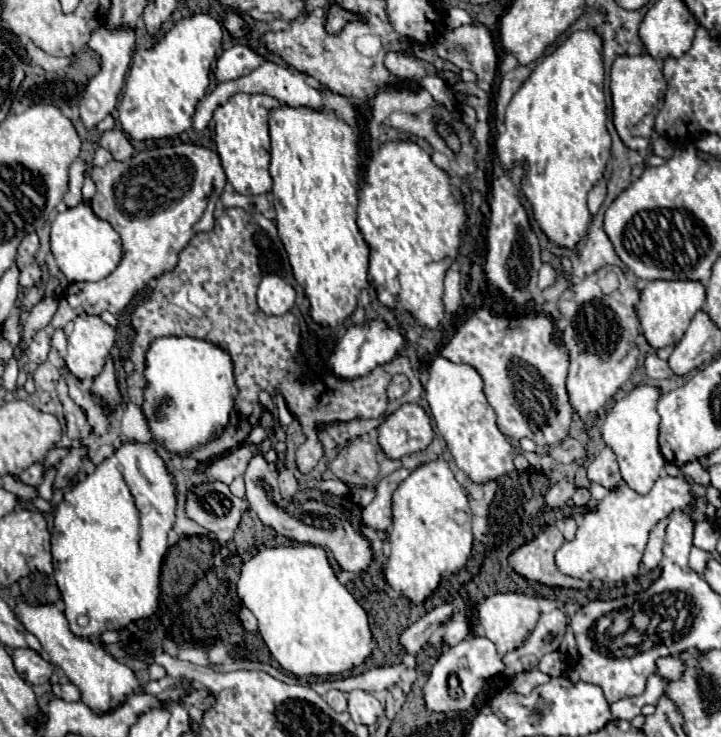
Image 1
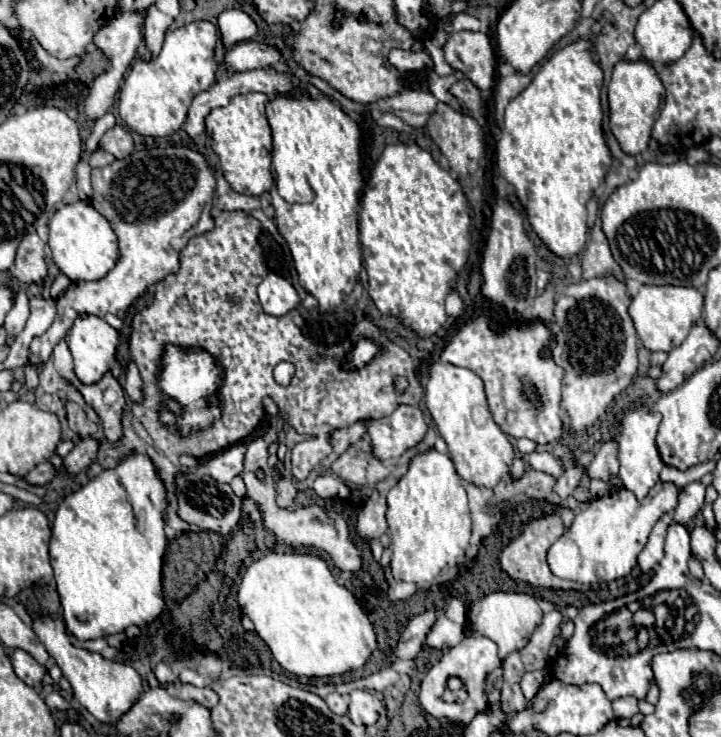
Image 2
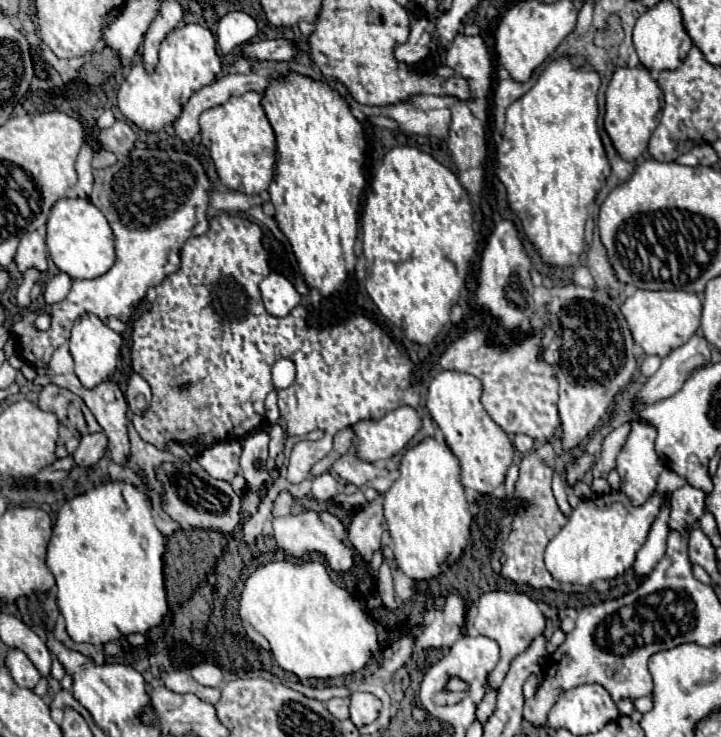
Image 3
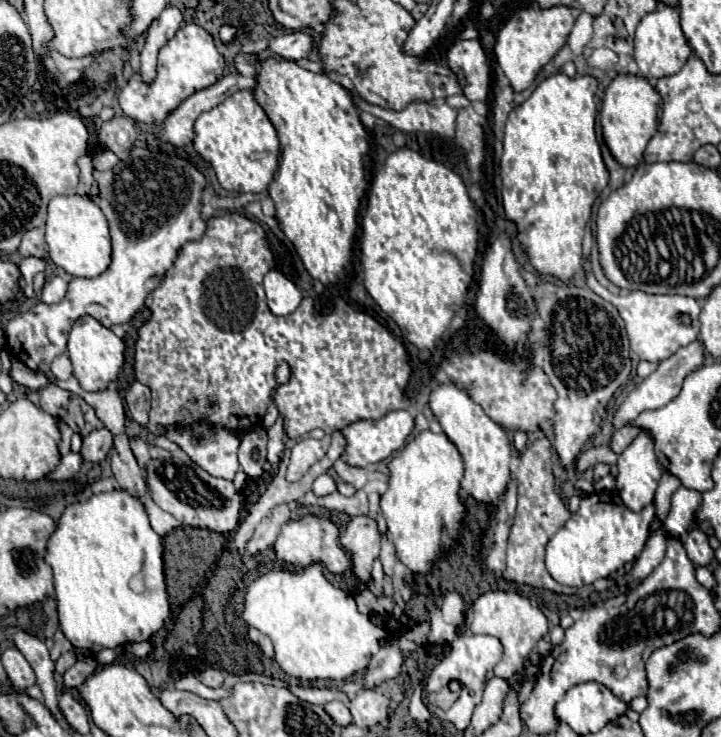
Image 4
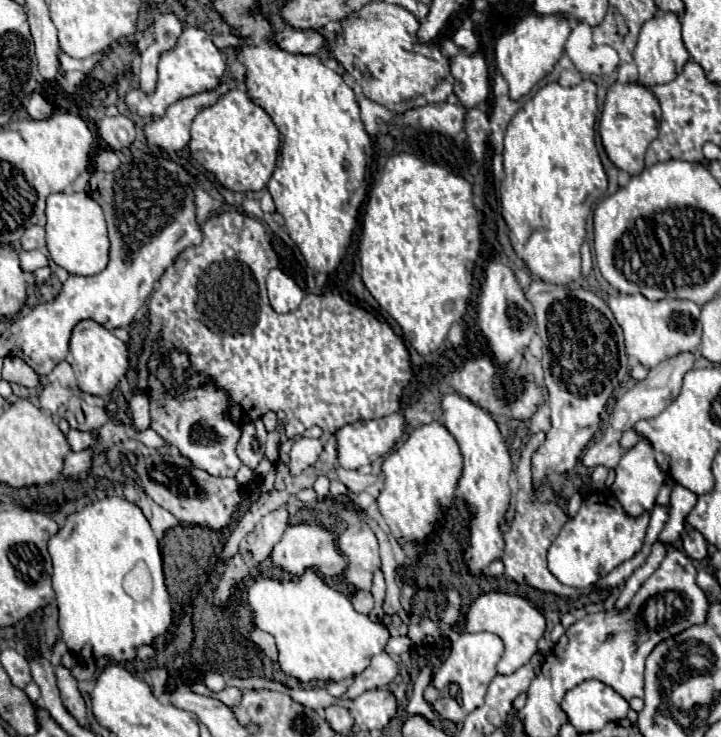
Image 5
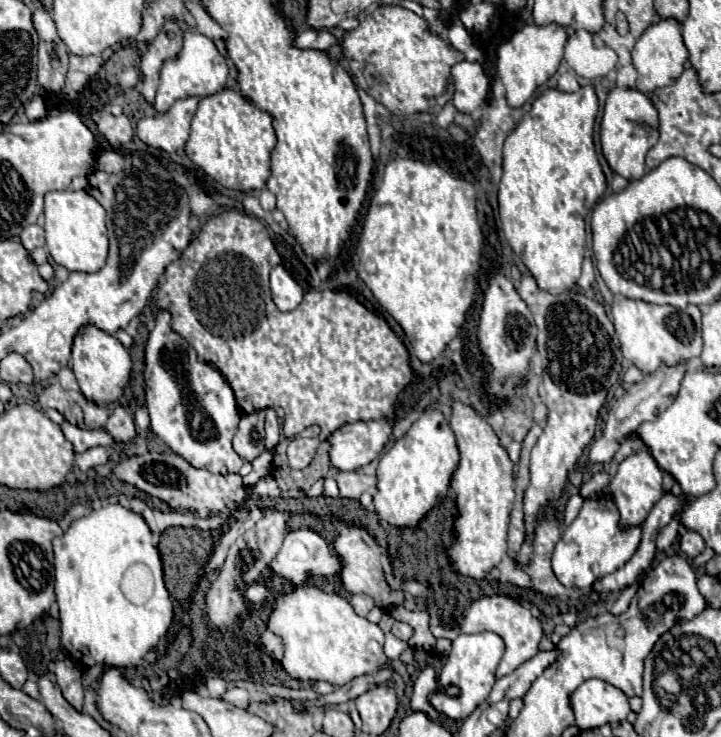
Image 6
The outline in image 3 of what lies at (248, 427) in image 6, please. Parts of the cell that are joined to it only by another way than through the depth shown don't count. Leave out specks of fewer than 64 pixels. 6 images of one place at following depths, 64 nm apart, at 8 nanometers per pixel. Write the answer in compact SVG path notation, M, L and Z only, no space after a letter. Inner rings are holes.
M254 430L242 440L240 468L248 482L248 486L260 492L268 480L268 472L264 470L264 462L268 460L268 434L264 430Z

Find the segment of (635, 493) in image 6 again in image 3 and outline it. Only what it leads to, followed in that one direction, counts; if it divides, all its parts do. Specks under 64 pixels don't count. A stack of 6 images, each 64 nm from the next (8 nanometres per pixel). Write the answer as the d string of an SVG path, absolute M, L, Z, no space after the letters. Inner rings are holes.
M632 420L632 432L630 432L630 436L628 436L628 440L626 440L620 456L616 458L618 460L618 468L616 470L618 470L620 478L622 478L620 490L628 496L628 500L634 506L642 506L654 494L658 476L664 470L660 458L654 452L654 438L656 438L656 430L650 424Z

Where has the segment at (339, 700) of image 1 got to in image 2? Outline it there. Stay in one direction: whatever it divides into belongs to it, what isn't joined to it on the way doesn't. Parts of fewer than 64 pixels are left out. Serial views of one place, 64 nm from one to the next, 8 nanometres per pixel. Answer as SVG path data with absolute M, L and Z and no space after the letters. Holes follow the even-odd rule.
M328 694L326 704L338 716L344 716L348 712L348 700L344 696L340 696L340 694Z

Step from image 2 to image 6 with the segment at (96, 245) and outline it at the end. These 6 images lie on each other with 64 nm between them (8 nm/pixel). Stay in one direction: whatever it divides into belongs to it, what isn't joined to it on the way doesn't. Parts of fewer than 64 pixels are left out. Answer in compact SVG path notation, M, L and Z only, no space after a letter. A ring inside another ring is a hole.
M54 190L44 196L46 214L46 248L56 264L78 272L98 272L108 256L108 236L104 216L106 210L84 190Z

